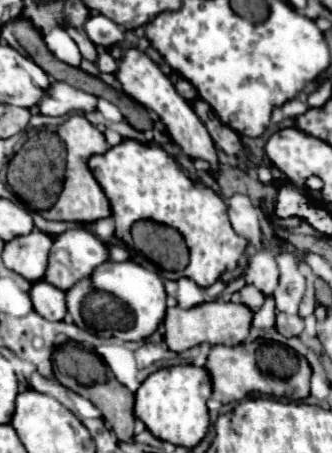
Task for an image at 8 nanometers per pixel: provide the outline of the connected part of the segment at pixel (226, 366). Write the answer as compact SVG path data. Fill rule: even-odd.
M241 344L239 346L211 346L205 368L213 380L211 398L219 400L221 404L237 402L237 400L245 398L249 392L261 392L261 394L269 394L269 396L273 394L277 398L283 398L285 390L287 390L285 378L271 378L271 376L261 374L257 368L257 362L255 362L255 354L249 354Z

